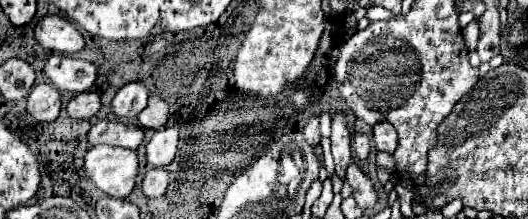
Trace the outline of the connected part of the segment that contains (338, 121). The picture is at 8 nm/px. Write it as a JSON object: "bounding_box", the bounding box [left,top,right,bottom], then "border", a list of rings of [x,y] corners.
{"bounding_box":[331,114,353,180],"border":[[[335,114],[333,116],[333,134],[331,134],[331,148],[333,148],[333,158],[335,158],[335,174],[345,180],[345,170],[347,164],[353,162],[353,154],[351,154],[351,136],[345,124],[345,116],[343,114]]]}

